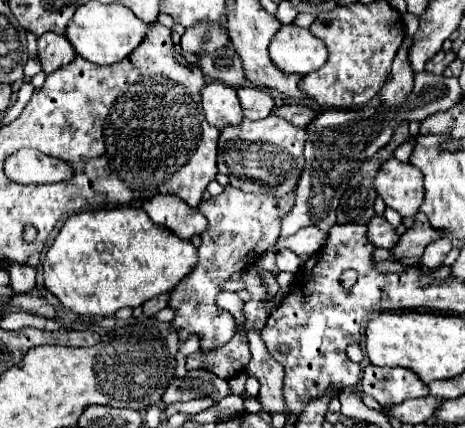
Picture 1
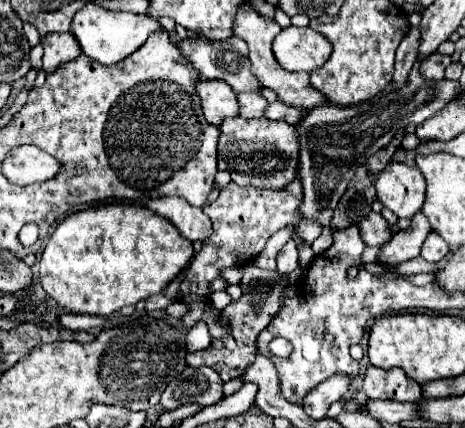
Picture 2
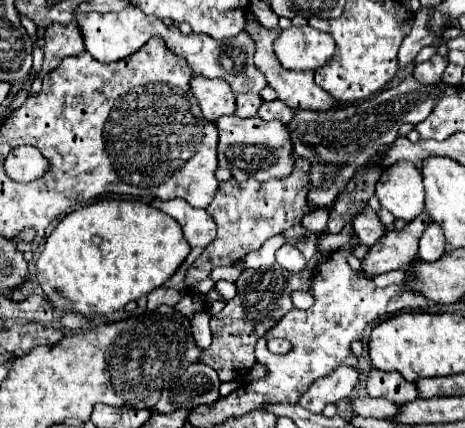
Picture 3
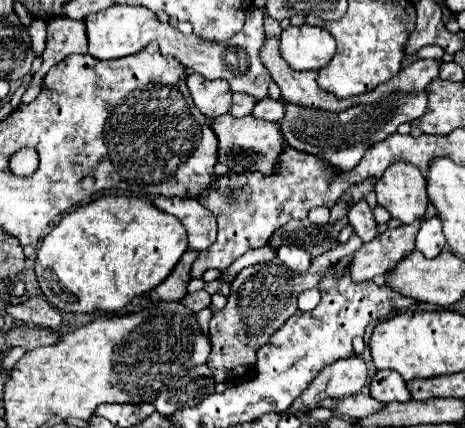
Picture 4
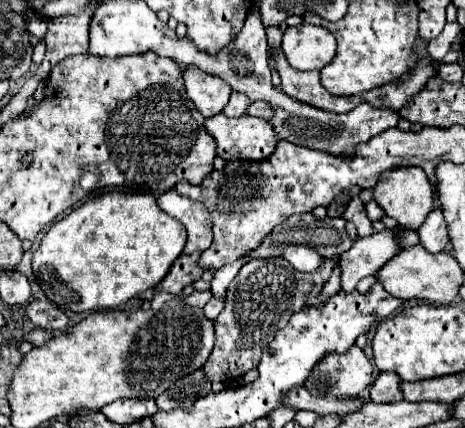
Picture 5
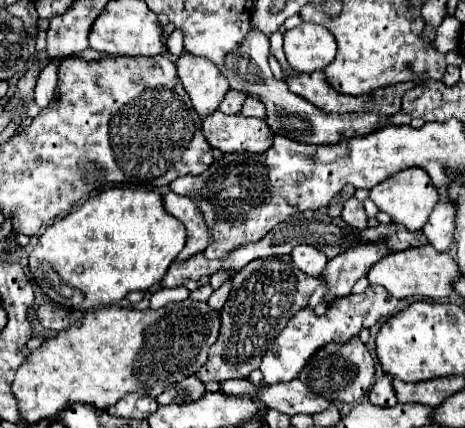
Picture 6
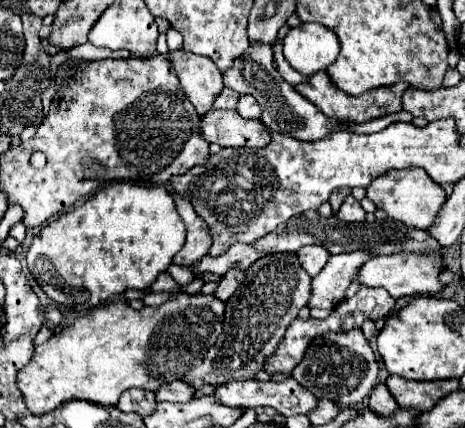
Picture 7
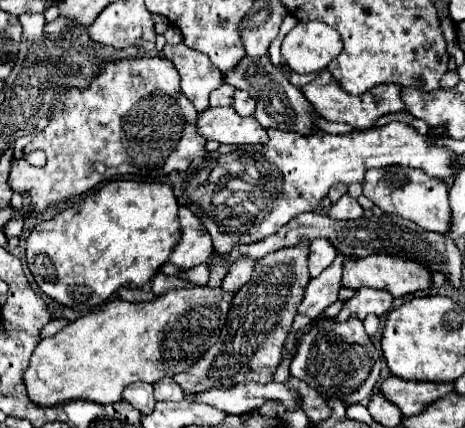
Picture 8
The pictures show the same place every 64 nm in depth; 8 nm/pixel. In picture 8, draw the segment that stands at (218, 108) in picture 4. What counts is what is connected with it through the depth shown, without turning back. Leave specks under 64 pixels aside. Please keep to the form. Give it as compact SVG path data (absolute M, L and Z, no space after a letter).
M166 44L162 54L174 62L180 78L182 92L194 104L198 112L208 108L208 96L222 84L222 72L210 62L210 58L186 44Z

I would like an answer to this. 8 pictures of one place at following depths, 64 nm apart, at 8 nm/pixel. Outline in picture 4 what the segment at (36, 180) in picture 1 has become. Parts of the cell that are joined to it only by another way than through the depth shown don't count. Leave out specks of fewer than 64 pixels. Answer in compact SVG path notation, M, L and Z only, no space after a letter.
M22 148L20 152L16 152L16 156L12 156L12 160L10 160L10 168L18 176L30 176L32 172L36 172L36 168L38 168L36 150Z

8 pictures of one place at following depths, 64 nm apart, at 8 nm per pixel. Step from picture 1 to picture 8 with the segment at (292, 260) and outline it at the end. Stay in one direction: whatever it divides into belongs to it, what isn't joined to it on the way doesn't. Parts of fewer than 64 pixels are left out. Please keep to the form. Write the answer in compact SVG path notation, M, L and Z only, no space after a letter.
M316 238L310 244L310 276L318 276L324 268L328 268L334 258L338 256L338 250L328 238Z

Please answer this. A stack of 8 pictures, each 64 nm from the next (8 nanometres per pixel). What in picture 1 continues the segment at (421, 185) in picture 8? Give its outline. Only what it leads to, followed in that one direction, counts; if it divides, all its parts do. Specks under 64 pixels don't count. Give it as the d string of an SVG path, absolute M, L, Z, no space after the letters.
M398 158L388 160L376 174L374 178L374 188L378 192L378 196L384 200L384 204L392 210L396 210L402 218L406 216L416 216L418 208L424 200L424 180L422 180L422 172L412 166L410 162L400 162Z

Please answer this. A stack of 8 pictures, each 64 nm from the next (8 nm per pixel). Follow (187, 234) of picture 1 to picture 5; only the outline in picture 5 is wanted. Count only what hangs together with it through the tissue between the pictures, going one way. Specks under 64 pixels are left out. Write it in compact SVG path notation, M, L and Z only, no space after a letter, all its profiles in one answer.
M168 190L158 196L158 206L172 218L180 220L188 230L184 254L202 252L212 244L212 226L208 220L208 210L202 202L184 198L176 190Z

